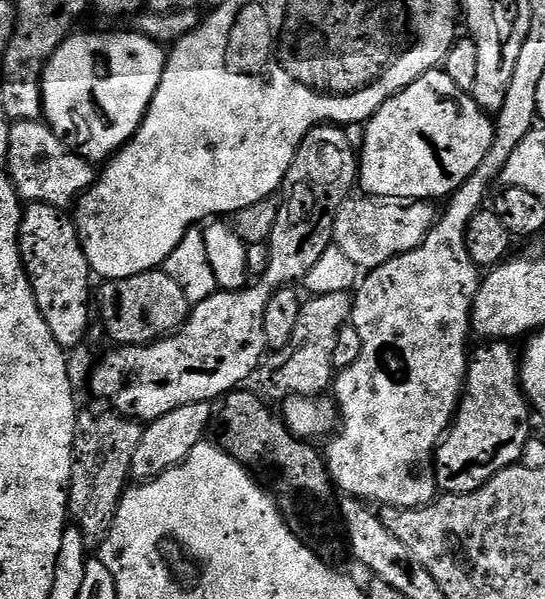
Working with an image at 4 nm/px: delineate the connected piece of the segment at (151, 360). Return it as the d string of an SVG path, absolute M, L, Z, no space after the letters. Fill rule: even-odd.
M322 125L313 127L307 133L307 137L303 137L303 141L299 145L299 149L295 153L295 157L291 161L291 165L285 174L285 180L281 182L279 192L279 202L277 205L277 216L275 217L275 229L271 229L269 234L269 264L267 269L252 285L243 287L240 291L223 291L216 290L213 295L207 297L206 300L192 304L188 319L185 320L184 327L180 331L175 331L171 335L166 335L164 339L158 339L155 343L146 343L139 347L131 347L128 345L118 346L117 351L113 351L110 355L105 355L101 359L101 364L93 371L93 376L89 379L89 387L102 399L102 404L108 405L112 410L119 412L126 417L132 417L138 421L152 421L163 417L163 413L171 413L171 409L179 409L183 405L191 405L192 403L208 403L217 401L226 393L238 390L249 379L249 374L256 372L260 368L263 360L267 355L267 344L265 342L265 310L267 309L267 301L271 301L271 297L281 287L287 287L296 284L298 281L304 281L307 273L311 273L313 266L319 261L319 257L323 257L323 253L327 253L327 249L334 246L333 226L335 225L335 217L337 211L345 203L346 199L354 194L355 188L359 183L359 159L355 154L355 148L347 143L344 136L344 126L341 125Z

